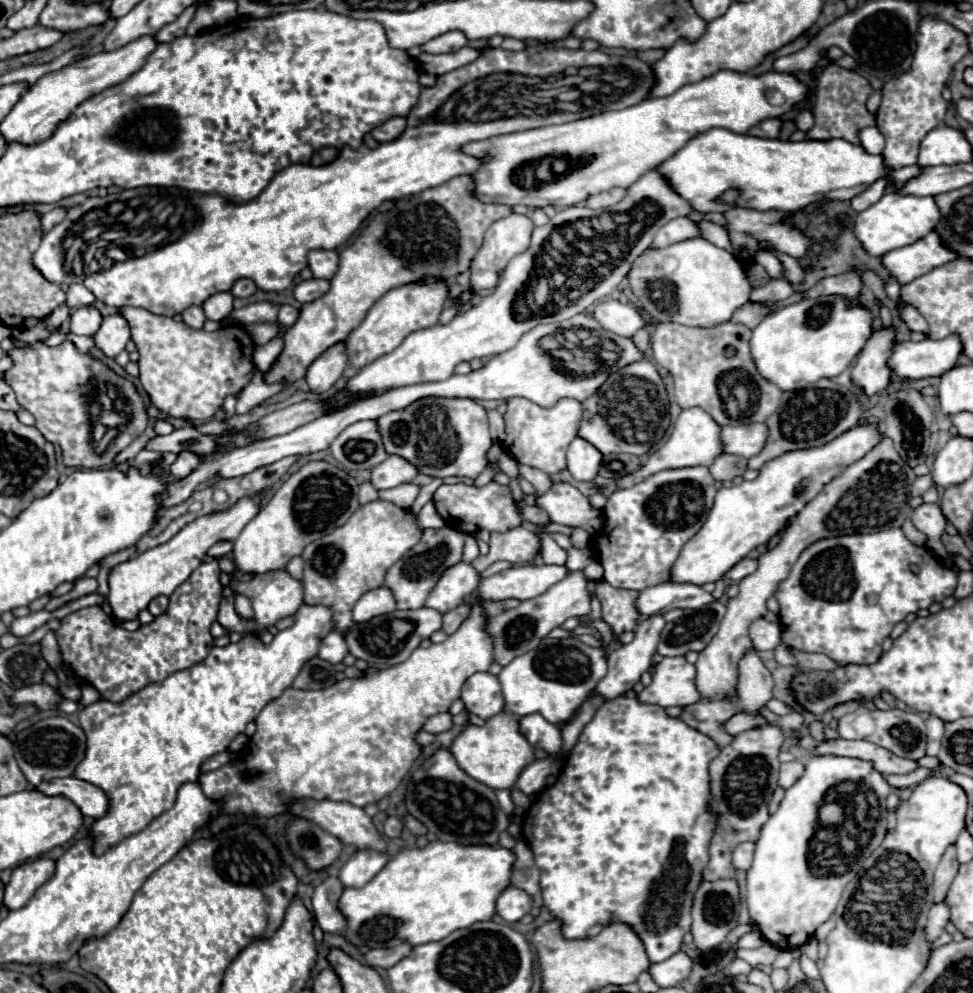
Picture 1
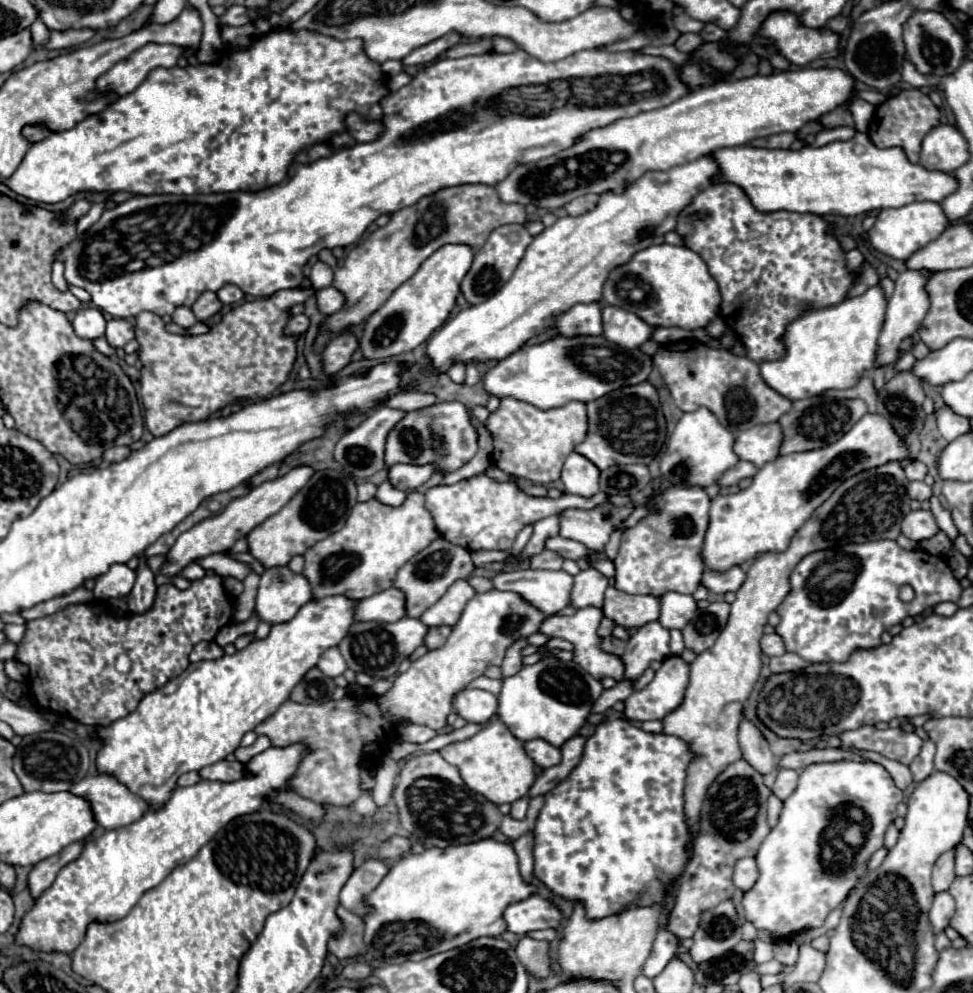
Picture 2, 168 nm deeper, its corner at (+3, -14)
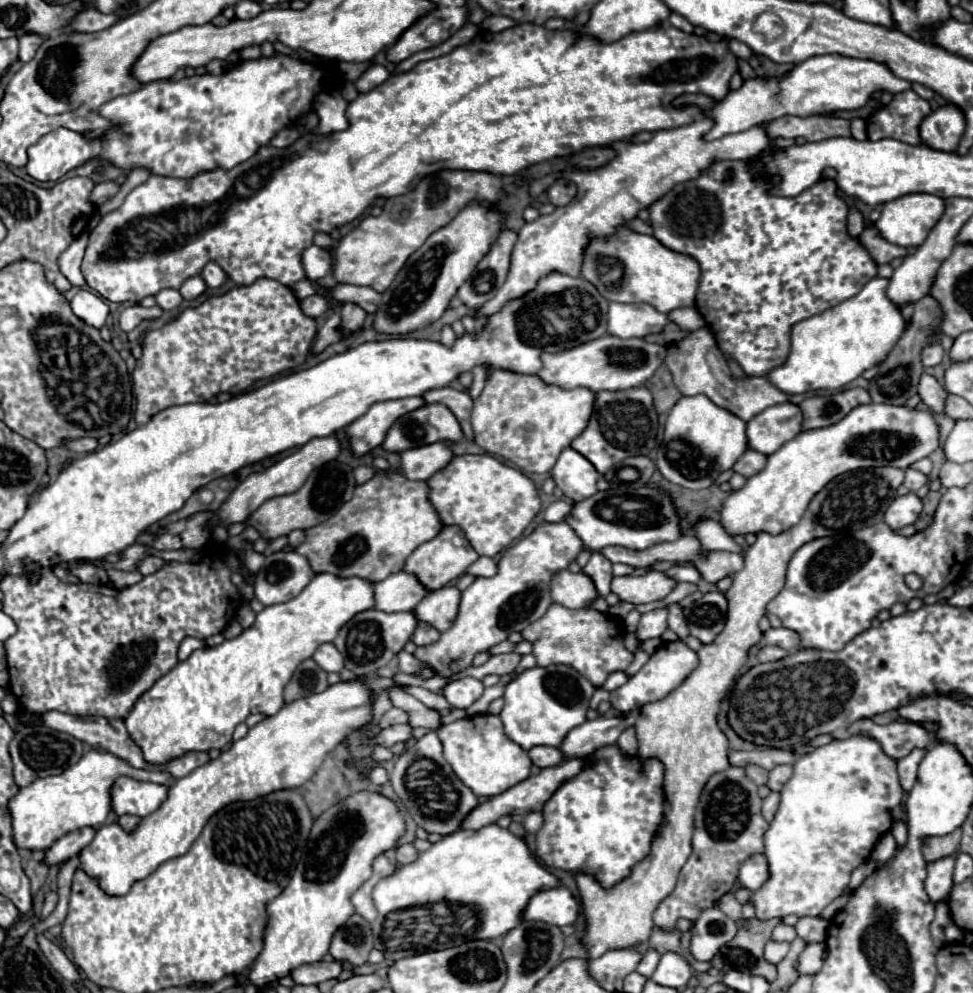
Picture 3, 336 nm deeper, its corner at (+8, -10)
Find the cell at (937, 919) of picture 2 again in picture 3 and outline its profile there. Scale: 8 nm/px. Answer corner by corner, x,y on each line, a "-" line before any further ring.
950,854
948,858
938,858
936,862
928,862
926,870
926,892
932,902
938,900
948,900
950,890
952,890
952,870
954,870
956,854

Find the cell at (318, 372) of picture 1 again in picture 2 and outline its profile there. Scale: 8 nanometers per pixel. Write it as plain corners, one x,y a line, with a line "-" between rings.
343,332
333,338
323,350
323,372
327,376
335,376
339,370
343,370
351,362
351,356
357,346
359,342
351,332

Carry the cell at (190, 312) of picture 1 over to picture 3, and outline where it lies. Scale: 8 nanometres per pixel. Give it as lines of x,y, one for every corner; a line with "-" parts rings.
160,290
160,294
156,294
156,304
162,308
162,310
172,310
176,306
180,306
182,302
182,296
178,290

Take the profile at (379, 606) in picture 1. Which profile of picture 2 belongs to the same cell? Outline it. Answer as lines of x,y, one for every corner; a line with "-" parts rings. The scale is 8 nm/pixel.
397,588
373,594
355,606
355,622
397,622
405,616
405,598

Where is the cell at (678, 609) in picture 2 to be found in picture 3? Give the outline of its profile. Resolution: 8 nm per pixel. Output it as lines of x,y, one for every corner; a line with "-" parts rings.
670,604
668,606
668,628
672,632
676,632
680,640
684,640
684,638
690,636
690,630
688,630
684,614
682,614
682,608
678,604

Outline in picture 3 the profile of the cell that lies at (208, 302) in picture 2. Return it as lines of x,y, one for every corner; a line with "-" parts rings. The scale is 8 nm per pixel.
192,276
192,278
188,278
188,280
180,286
180,294
182,294
186,300
198,298
204,290
206,290
206,284
204,284
204,280
202,280
200,276

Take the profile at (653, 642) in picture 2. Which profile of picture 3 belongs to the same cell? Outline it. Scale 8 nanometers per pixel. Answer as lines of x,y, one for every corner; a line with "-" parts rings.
656,608
656,610
650,610
650,612
642,614
640,626
636,630
636,638
644,642
648,638
662,636
662,632
668,628
666,626
666,616
668,616
668,608

